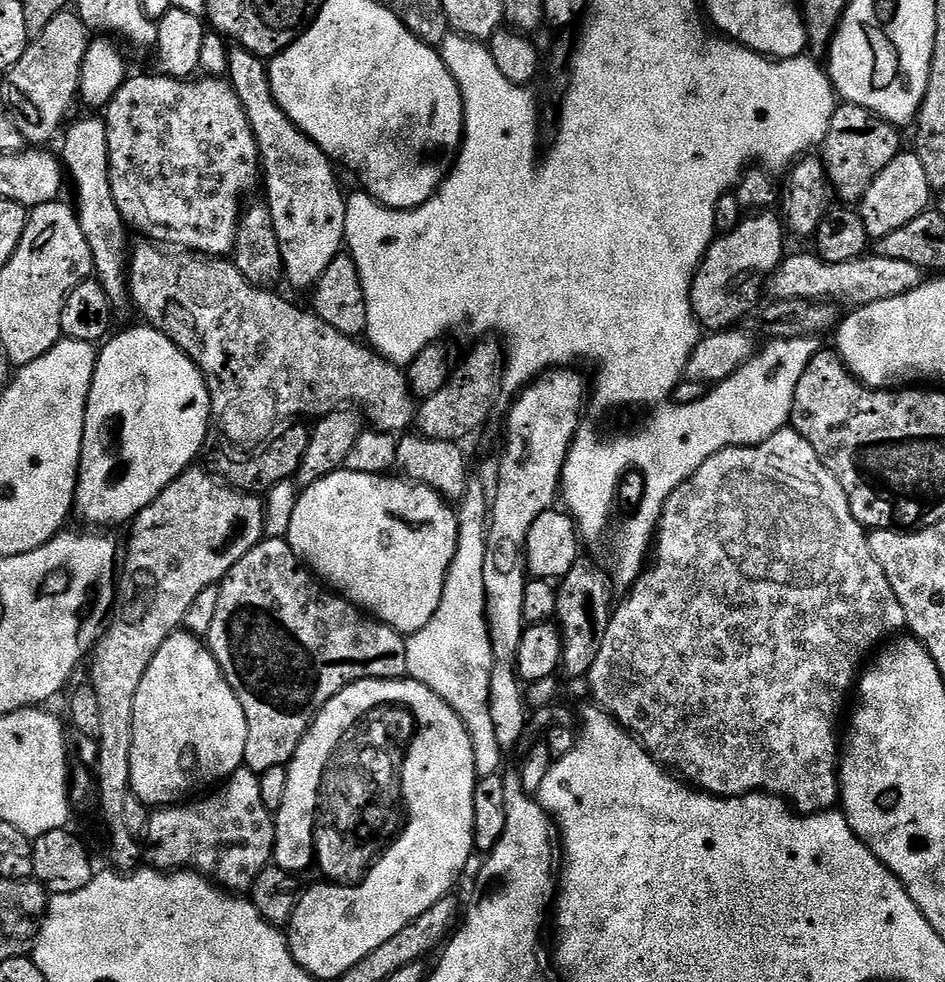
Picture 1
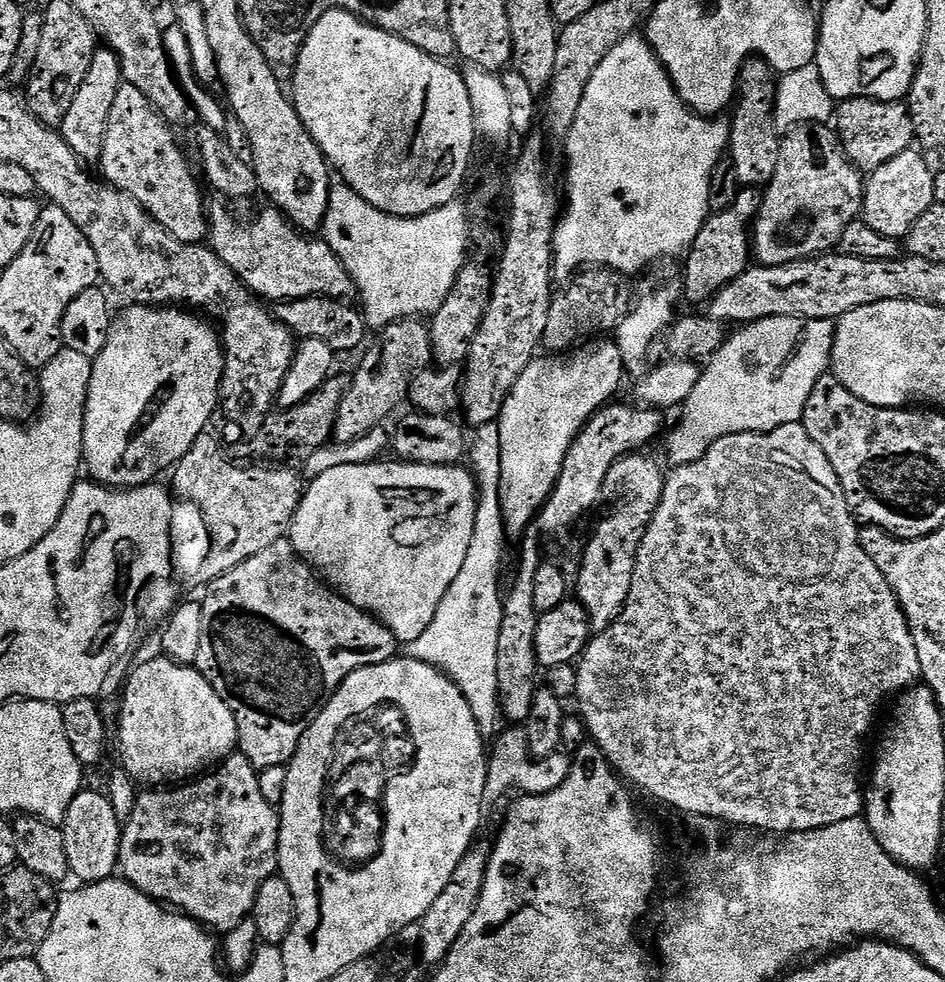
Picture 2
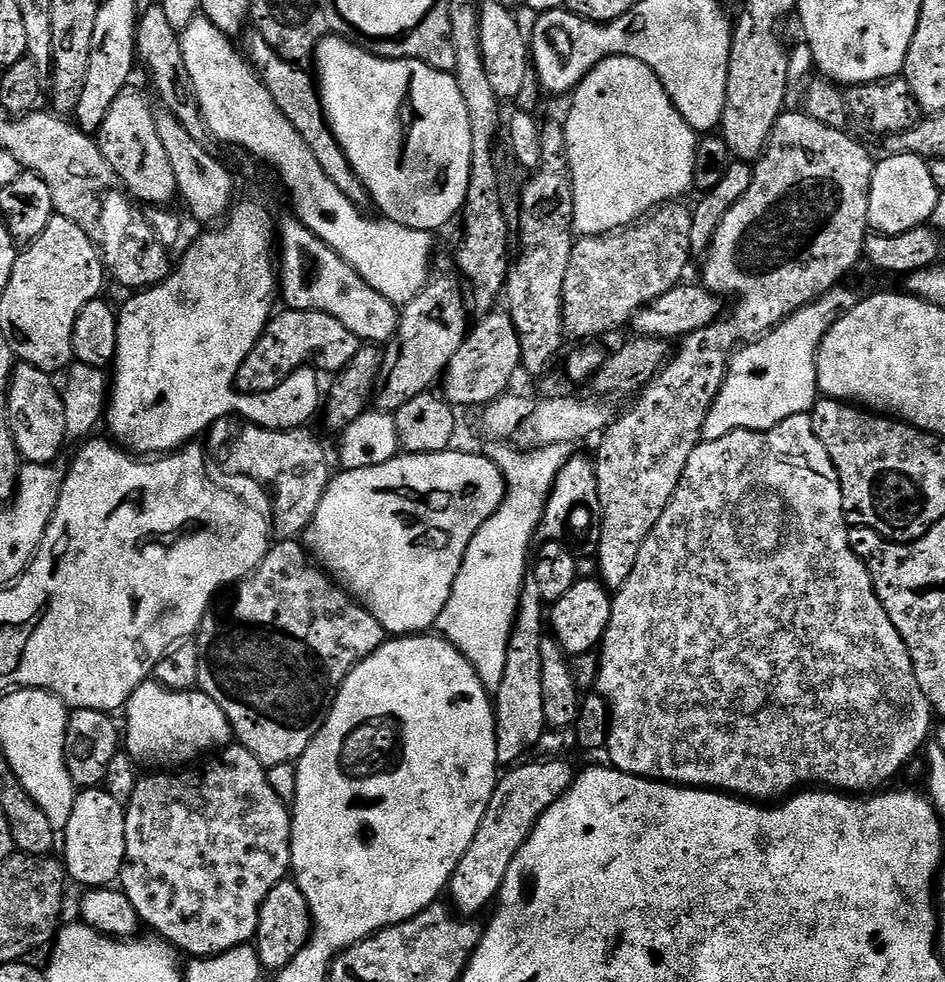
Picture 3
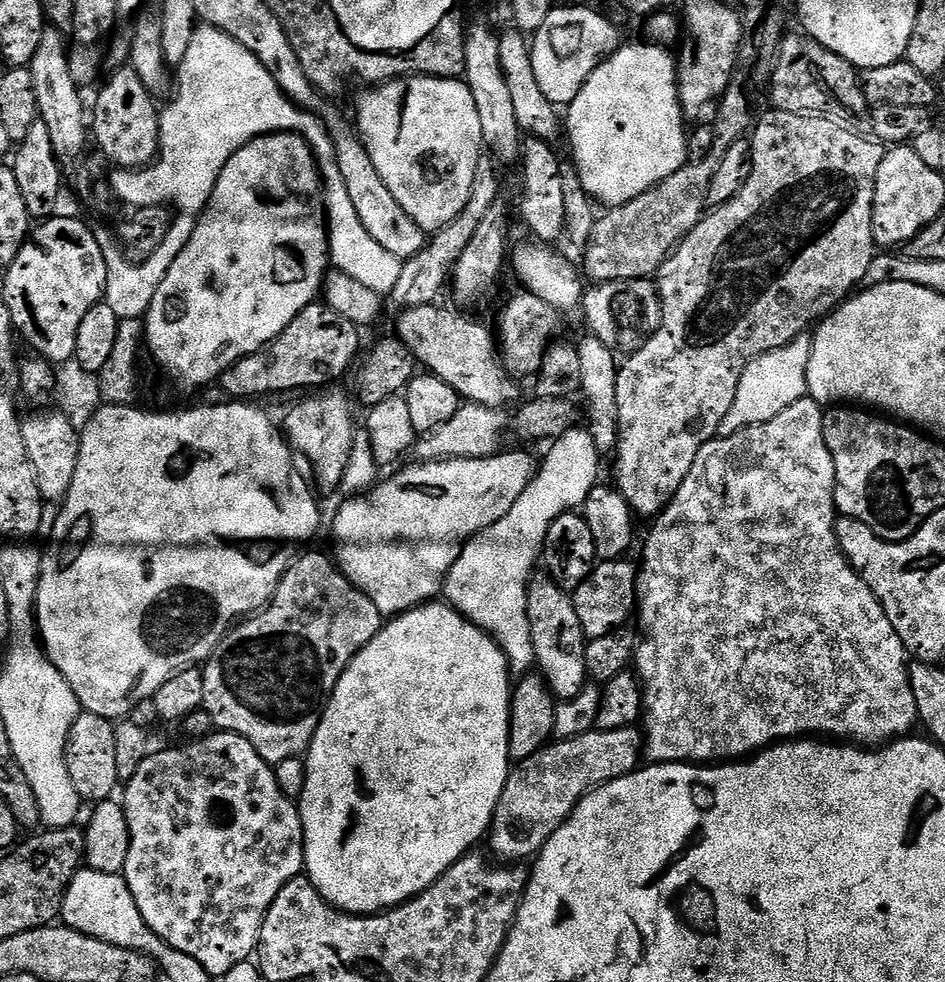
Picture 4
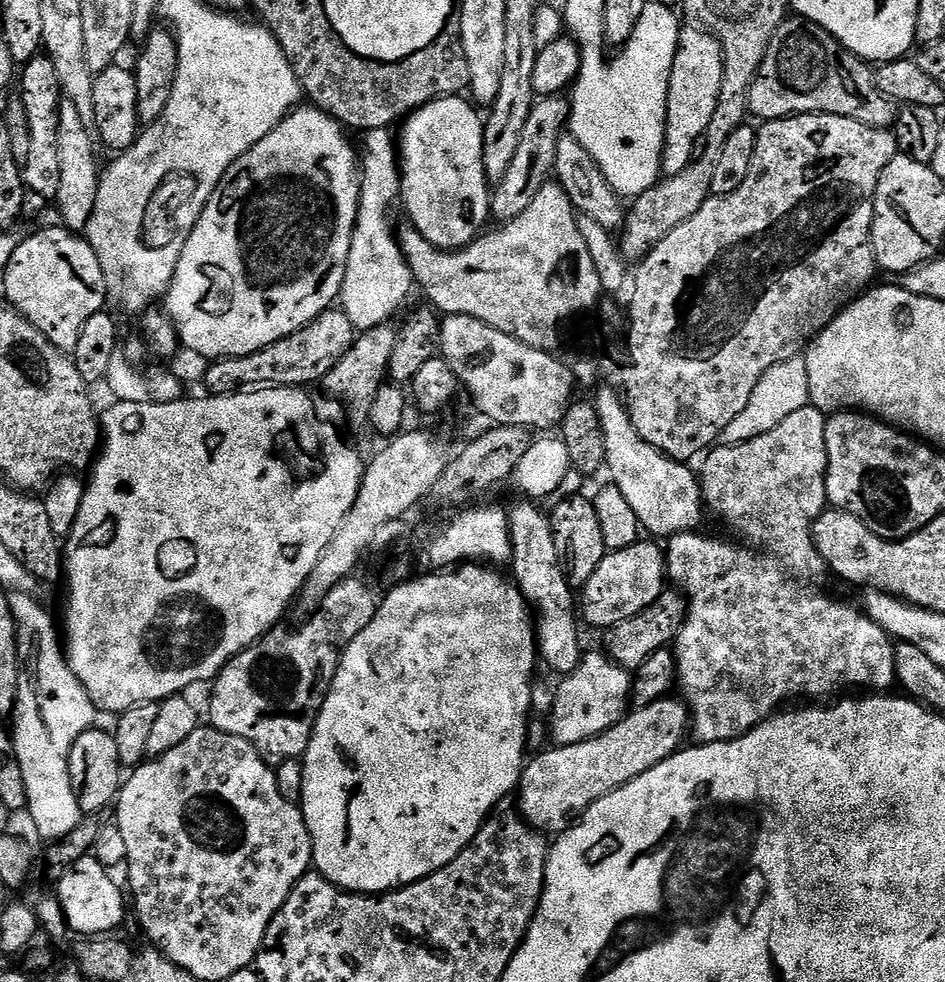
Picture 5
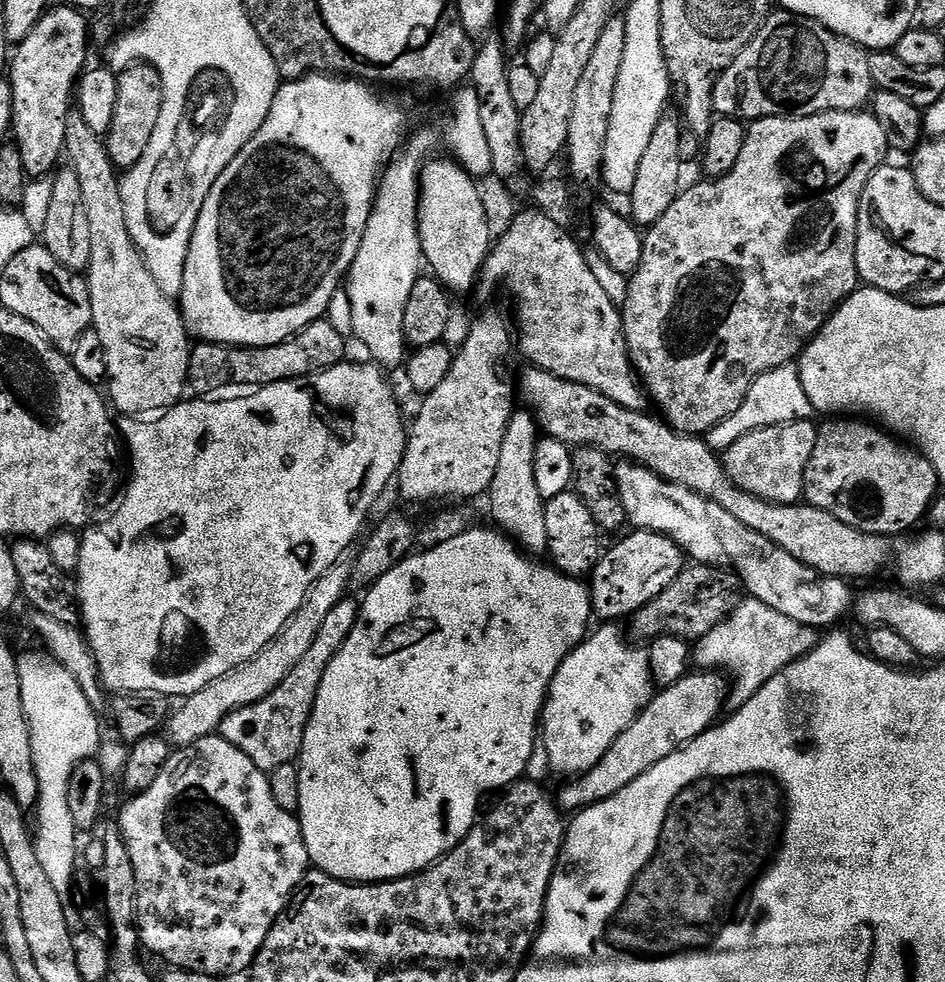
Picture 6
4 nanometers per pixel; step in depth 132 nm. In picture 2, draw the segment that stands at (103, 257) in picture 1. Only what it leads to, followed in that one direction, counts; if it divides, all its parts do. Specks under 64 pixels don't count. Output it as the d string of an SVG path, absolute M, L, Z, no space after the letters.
M97 47L90 61L86 78L83 79L70 110L58 127L66 146L70 146L70 150L74 150L74 154L79 160L84 161L85 165L96 166L100 163L102 142L106 142L106 130L110 122L110 110L114 106L114 97L117 96L120 85L123 83L124 75L119 58L114 55L111 48Z

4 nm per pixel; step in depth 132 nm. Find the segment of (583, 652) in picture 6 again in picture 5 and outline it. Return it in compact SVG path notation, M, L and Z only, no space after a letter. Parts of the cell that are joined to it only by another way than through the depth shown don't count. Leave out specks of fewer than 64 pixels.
M585 651L576 668L561 680L564 681L557 686L556 697L552 700L550 740L553 745L586 742L610 730L610 726L626 714L630 704L631 677L601 651Z

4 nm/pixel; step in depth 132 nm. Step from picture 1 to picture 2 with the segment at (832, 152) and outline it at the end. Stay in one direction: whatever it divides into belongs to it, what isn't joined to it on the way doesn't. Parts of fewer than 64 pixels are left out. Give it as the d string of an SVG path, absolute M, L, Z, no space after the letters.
M854 96L851 100L842 100L835 105L834 131L848 161L864 174L878 170L878 166L886 166L890 158L898 158L898 154L909 151L916 138L907 103L871 100L865 96Z

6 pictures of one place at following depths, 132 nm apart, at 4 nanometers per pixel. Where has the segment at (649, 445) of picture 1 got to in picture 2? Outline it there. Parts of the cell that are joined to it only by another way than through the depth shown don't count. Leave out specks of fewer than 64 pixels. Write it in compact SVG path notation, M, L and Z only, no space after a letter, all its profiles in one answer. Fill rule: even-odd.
M798 318L760 319L756 323L743 325L734 333L731 333L722 348L716 351L711 359L705 363L699 378L699 388L696 389L694 394L690 394L690 398L683 405L682 411L679 413L681 416L680 421L676 424L676 429L674 429L668 436L669 465L679 466L681 464L689 464L690 462L698 462L698 458L702 458L702 454L706 454L706 450L710 450L710 446L714 446L714 442L718 438L726 438L730 434L738 434L739 432L773 432L774 429L783 424L801 423L804 414L804 407L810 398L810 390L814 390L814 382L818 382L818 378L822 378L829 371L832 363L832 340L834 337L836 337L836 321L799 320ZM732 372L760 372L760 388L707 388L708 380L728 380L731 378Z

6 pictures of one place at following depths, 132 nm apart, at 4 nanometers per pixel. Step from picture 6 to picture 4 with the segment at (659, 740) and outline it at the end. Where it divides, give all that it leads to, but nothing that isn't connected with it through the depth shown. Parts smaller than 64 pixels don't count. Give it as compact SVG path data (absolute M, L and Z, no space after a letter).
M635 727L609 732L593 730L569 740L557 739L555 743L538 749L533 756L526 757L520 765L517 763L511 769L506 786L498 798L498 806L492 816L490 829L492 848L501 856L499 857L501 861L524 862L520 860L526 859L527 856L535 857L548 843L554 830L558 830L568 821L568 816L585 794L591 792L593 788L599 788L602 784L609 784L620 776L627 776L629 772L637 771L641 763L640 756L642 760L642 736Z

